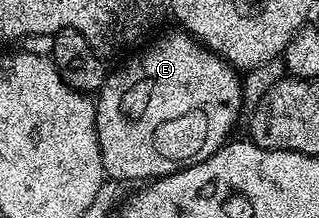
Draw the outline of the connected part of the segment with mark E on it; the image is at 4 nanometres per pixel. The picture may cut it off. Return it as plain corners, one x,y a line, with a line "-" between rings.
174,28
171,34
160,35
147,50
128,59
119,70
111,69
106,75
106,83
97,91
94,115
105,177
141,183
175,174
192,164
208,160
208,156
226,145
233,135
230,133
242,110
244,103
239,71
191,34

